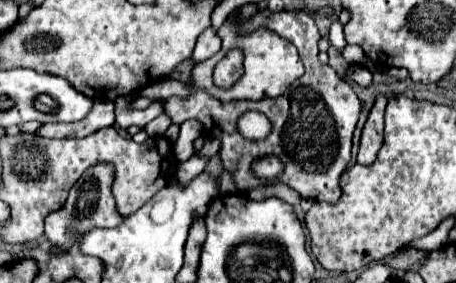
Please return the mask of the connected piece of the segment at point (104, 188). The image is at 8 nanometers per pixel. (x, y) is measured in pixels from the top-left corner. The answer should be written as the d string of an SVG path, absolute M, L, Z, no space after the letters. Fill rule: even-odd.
M95 163L93 167L89 167L89 171L85 171L81 179L77 179L77 183L71 187L65 205L45 219L47 241L59 249L69 249L75 243L75 239L67 235L67 229L73 229L75 235L81 235L95 227L117 227L125 217L119 215L117 211L111 185L113 185L113 167L109 167L109 163Z

